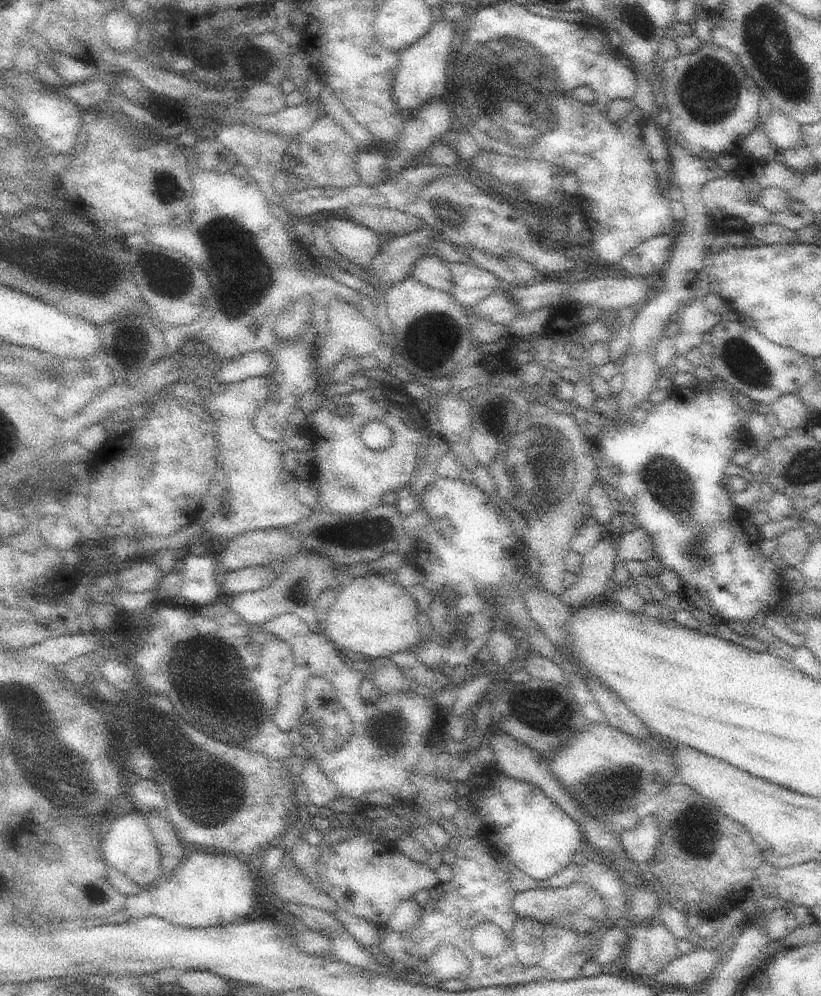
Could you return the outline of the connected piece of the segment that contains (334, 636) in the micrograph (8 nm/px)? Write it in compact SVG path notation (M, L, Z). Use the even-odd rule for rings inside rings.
M367 572L365 576L341 583L342 588L330 606L323 624L325 635L342 653L352 650L357 655L388 658L397 652L414 650L420 644L421 630L417 600L390 576Z

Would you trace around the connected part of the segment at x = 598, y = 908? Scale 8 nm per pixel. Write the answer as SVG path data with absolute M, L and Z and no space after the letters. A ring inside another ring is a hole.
M580 883L557 889L547 885L545 888L516 893L513 906L517 916L520 918L533 918L540 924L552 924L556 928L567 928L578 932L578 934L598 932L600 922L606 916L606 908L604 908L604 902L602 902L600 894L594 892L590 886Z

